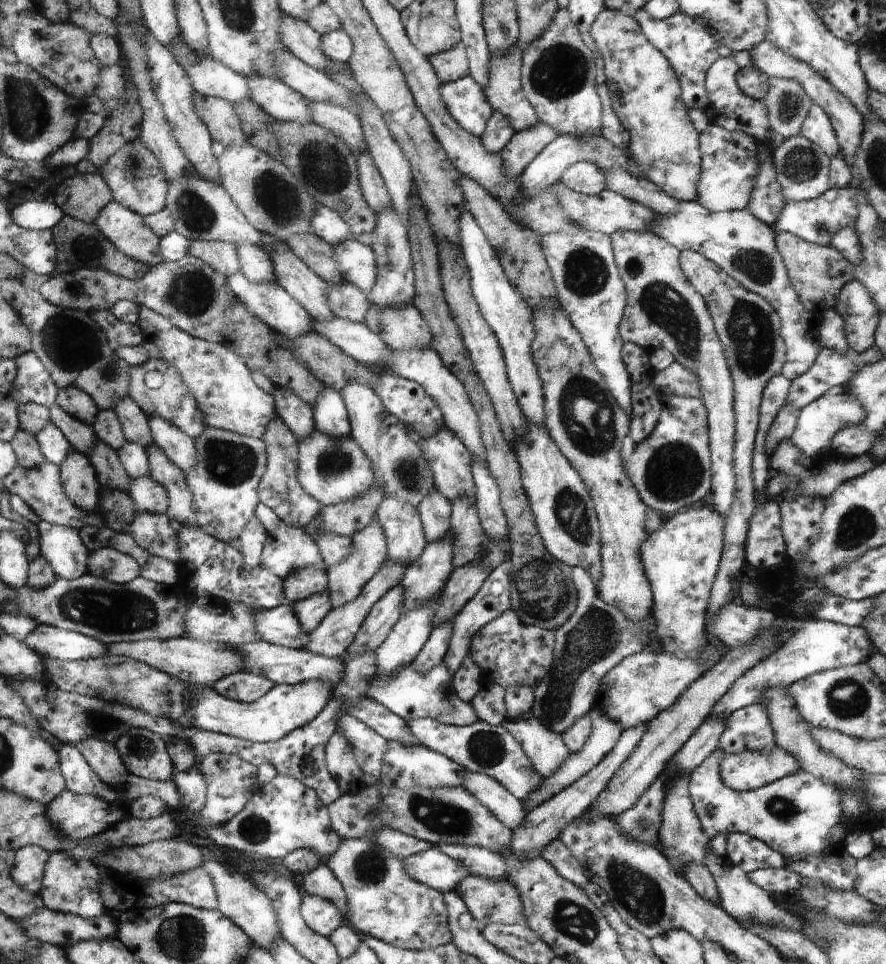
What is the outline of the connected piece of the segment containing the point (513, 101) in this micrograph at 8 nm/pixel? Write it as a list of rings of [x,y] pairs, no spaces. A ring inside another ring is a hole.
[[[515,45],[512,52],[508,54],[491,54],[490,66],[488,66],[488,82],[486,82],[486,98],[490,106],[496,112],[502,112],[510,120],[515,132],[528,130],[538,124],[537,113],[525,96],[524,87],[521,83],[521,51],[520,46]]]

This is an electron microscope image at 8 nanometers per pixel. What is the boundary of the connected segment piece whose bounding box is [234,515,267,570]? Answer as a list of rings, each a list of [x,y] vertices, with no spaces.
[[[256,515],[246,522],[246,528],[234,545],[238,547],[246,559],[246,568],[261,565],[262,549],[267,537],[267,530],[260,524]]]

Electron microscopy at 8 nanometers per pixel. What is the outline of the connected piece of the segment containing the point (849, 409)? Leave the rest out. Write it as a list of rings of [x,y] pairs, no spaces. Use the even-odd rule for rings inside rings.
[[[836,386],[799,410],[796,428],[789,440],[800,448],[804,456],[808,454],[810,457],[819,457],[831,449],[831,440],[836,432],[858,424],[865,416],[866,410],[862,408],[862,404],[844,386]]]

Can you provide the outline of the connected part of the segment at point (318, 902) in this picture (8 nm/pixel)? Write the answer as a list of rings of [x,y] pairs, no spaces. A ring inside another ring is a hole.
[[[311,894],[302,896],[301,914],[309,927],[324,938],[330,938],[330,934],[334,934],[334,930],[338,930],[342,924],[342,916],[338,907],[320,896]]]

